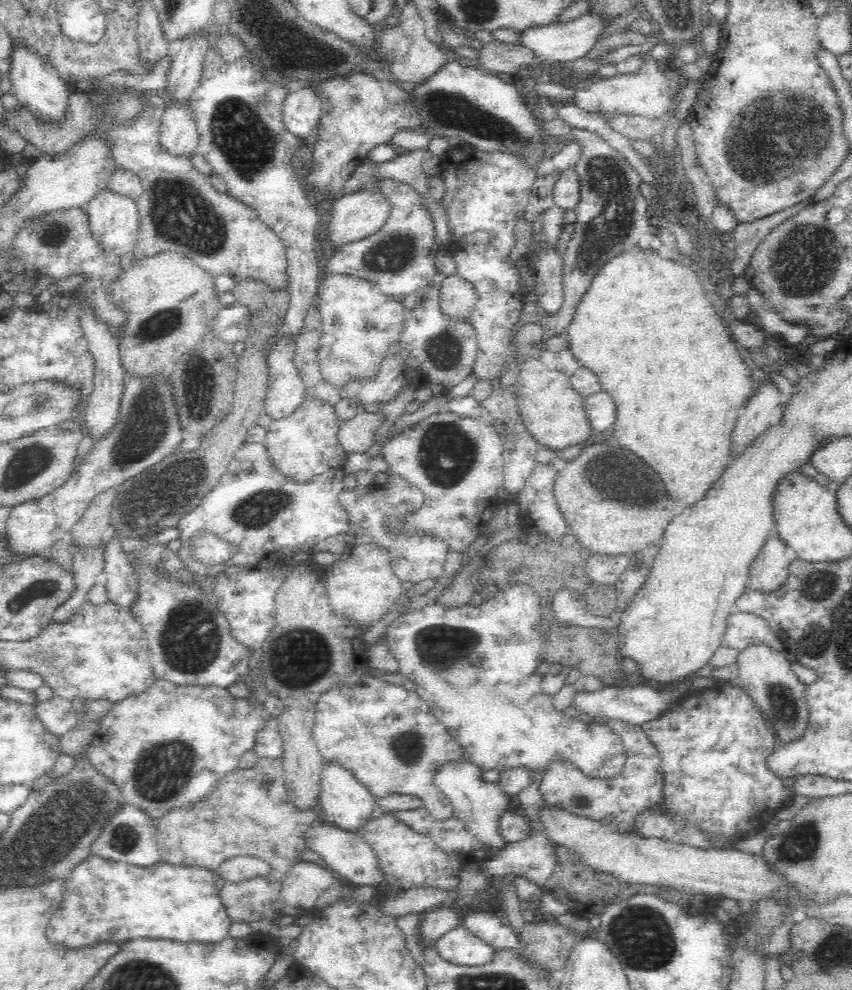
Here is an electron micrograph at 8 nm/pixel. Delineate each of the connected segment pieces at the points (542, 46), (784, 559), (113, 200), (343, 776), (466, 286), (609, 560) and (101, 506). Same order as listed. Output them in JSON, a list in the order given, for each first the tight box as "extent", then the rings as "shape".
[{"extent":[521,12,617,63],"shape":[[[592,12],[584,14],[575,20],[567,23],[548,24],[542,28],[535,28],[521,33],[523,45],[536,51],[538,57],[548,61],[564,61],[567,63],[574,62],[586,55],[592,50],[598,42],[598,38],[612,26],[612,19],[617,16],[608,15],[608,12]]]},{"extent":[746,532,790,590],"shape":[[[772,532],[764,540],[756,558],[751,564],[746,585],[763,587],[772,590],[784,580],[790,562],[789,544],[779,532]]]},{"extent":[86,186,140,255],"shape":[[[104,186],[96,190],[96,194],[88,200],[86,209],[92,234],[99,238],[100,242],[106,243],[108,247],[122,255],[133,250],[140,224],[136,199],[130,198],[127,194],[120,194],[110,186]]]},{"extent":[318,759,376,831],"shape":[[[324,759],[320,764],[318,778],[320,779],[319,799],[323,821],[344,830],[357,831],[368,818],[376,813],[373,794],[343,763],[336,762],[335,759]]]},{"extent":[441,273,477,318],"shape":[[[457,273],[447,276],[441,284],[443,310],[458,318],[470,318],[475,310],[477,296],[474,284]]]},{"extent":[584,552,631,586],"shape":[[[596,552],[588,557],[584,570],[594,583],[613,586],[631,562],[628,556],[604,556]]]},{"extent":[71,487,118,544],"shape":[[[111,487],[98,494],[71,529],[74,543],[100,544],[103,531],[110,525],[110,513],[118,496],[118,487]]]}]

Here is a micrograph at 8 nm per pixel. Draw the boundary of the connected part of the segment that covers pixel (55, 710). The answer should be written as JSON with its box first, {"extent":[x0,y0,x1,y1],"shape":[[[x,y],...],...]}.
{"extent":[35,694,77,737],"shape":[[[55,694],[50,700],[40,701],[35,709],[47,728],[60,737],[76,726],[77,712],[67,698]]]}

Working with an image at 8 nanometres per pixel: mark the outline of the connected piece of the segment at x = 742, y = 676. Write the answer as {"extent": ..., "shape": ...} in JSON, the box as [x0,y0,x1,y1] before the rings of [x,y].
{"extent":[736,645,809,744],"shape":[[[754,645],[739,651],[740,667],[736,682],[750,695],[755,707],[766,718],[777,743],[792,744],[802,740],[809,723],[809,708],[804,684],[791,669],[791,657],[785,652],[773,651],[766,645]]]}

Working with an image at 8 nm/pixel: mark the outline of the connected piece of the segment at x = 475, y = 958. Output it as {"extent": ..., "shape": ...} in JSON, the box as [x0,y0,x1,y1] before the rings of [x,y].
{"extent":[435,925,497,966],"shape":[[[463,925],[435,941],[442,959],[463,966],[486,966],[495,961],[497,950],[484,943]]]}

